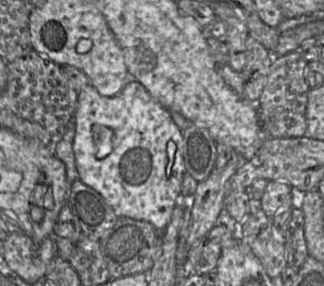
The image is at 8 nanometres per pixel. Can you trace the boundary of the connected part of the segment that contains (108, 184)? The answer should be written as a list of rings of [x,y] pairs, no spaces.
[[[130,81],[126,83],[121,92],[113,97],[102,96],[93,85],[87,84],[78,92],[74,119],[76,131],[73,140],[73,151],[75,155],[76,168],[79,174],[78,179],[80,179],[85,185],[96,190],[104,198],[105,202],[114,210],[115,214],[119,218],[144,220],[151,223],[160,232],[164,232],[171,219],[173,210],[176,207],[177,197],[181,194],[183,176],[186,173],[182,155],[183,133],[173,121],[170,111],[156,101],[149,94],[147,89],[138,81]]]

